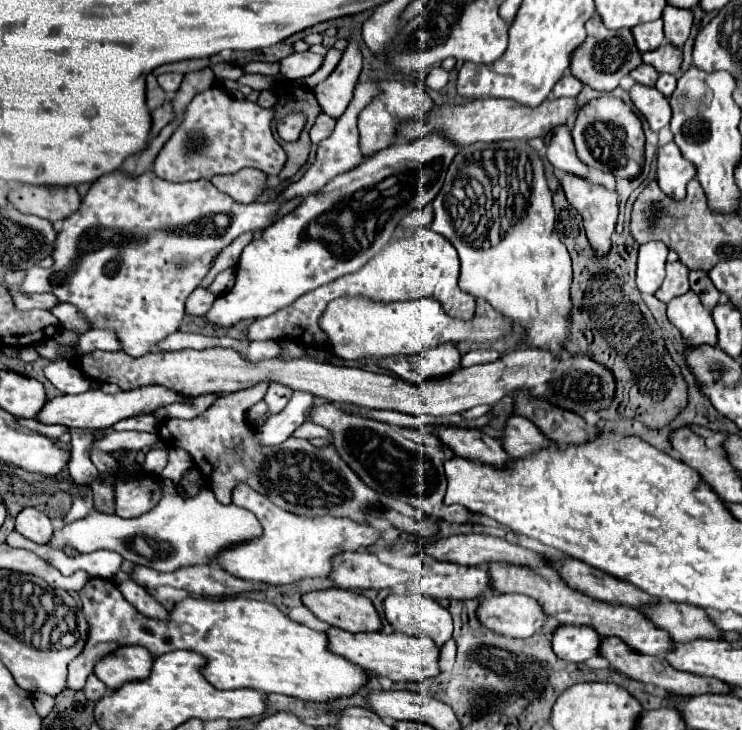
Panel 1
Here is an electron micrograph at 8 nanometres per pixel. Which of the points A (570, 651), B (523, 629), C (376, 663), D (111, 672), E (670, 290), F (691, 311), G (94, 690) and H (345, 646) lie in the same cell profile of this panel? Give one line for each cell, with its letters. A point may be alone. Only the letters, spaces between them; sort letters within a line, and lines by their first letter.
A
B
C H
D
E
F
G

